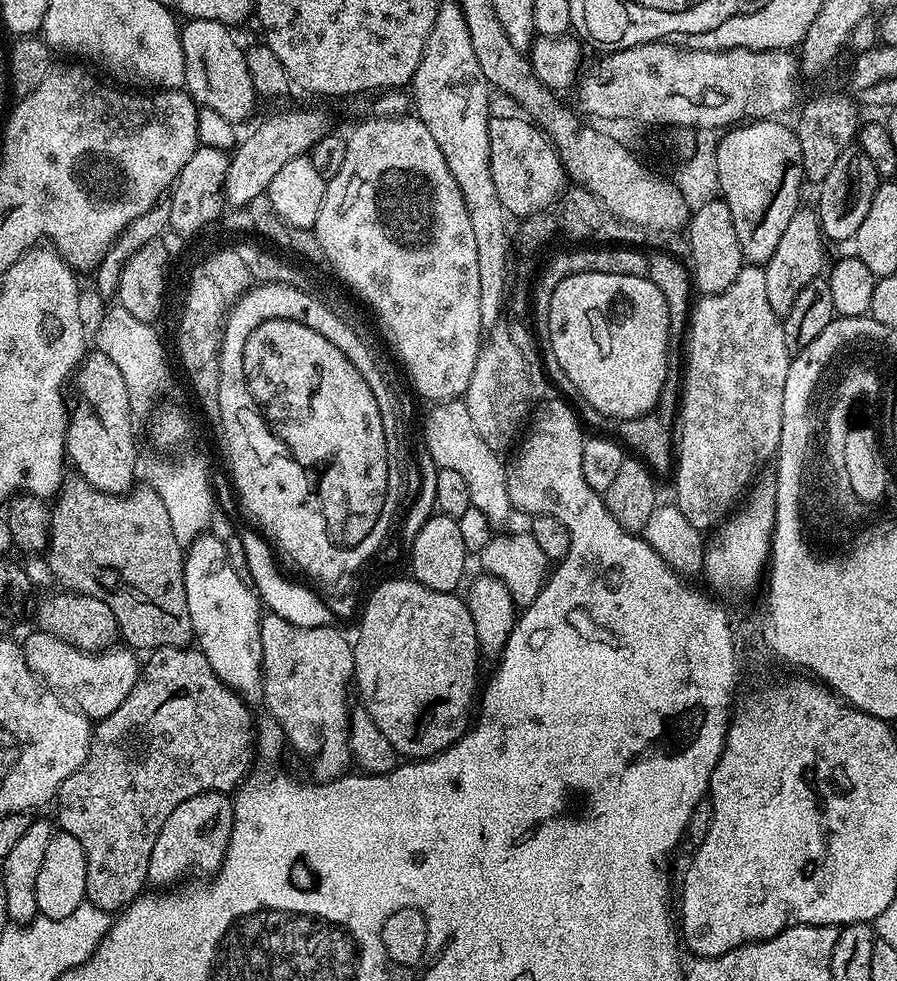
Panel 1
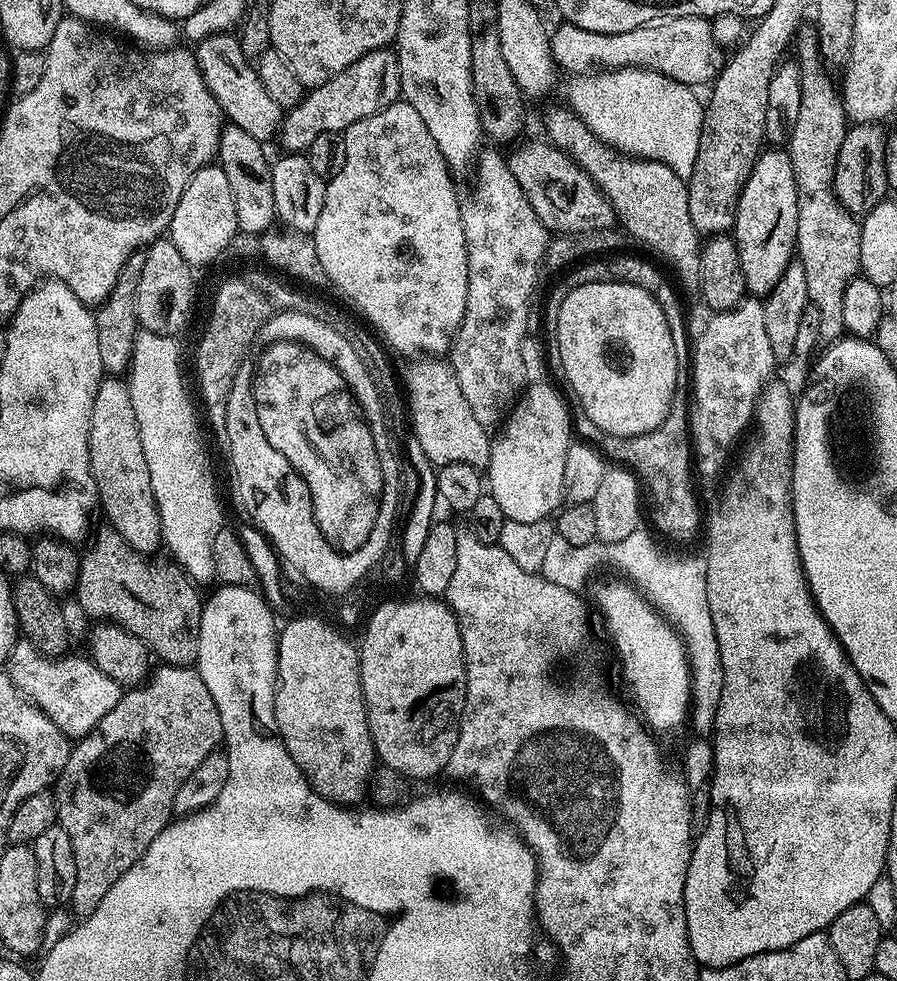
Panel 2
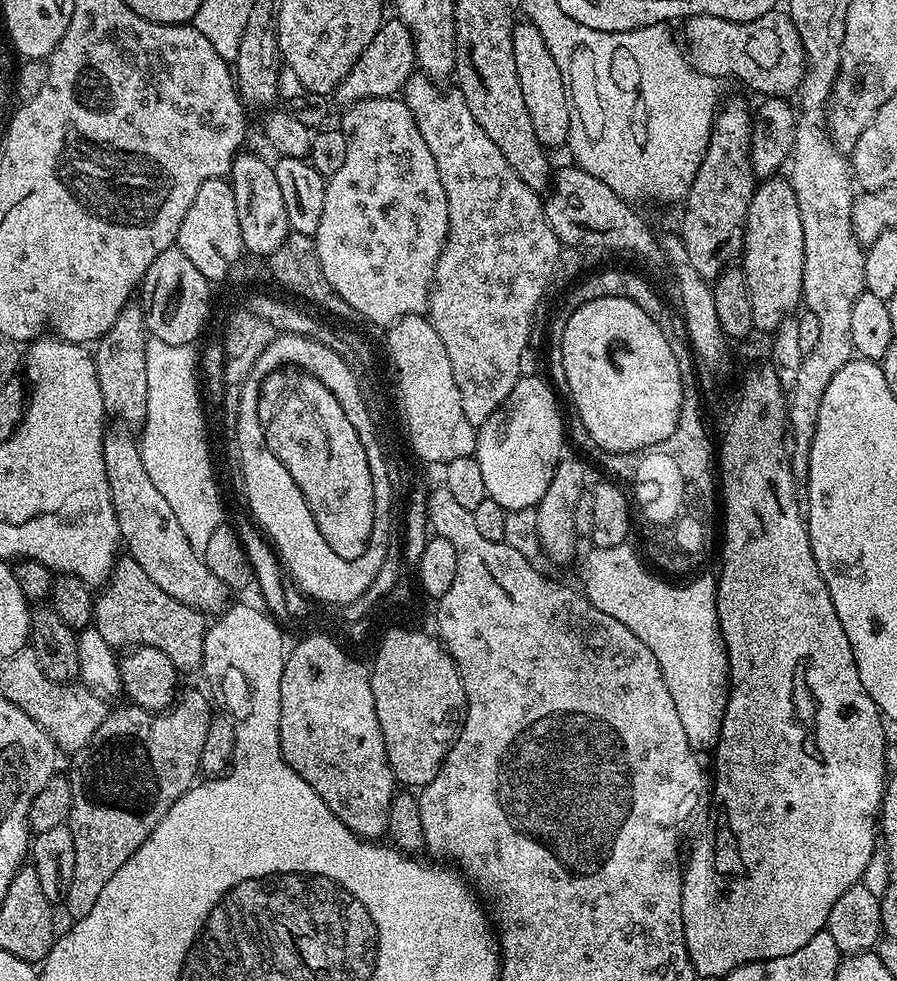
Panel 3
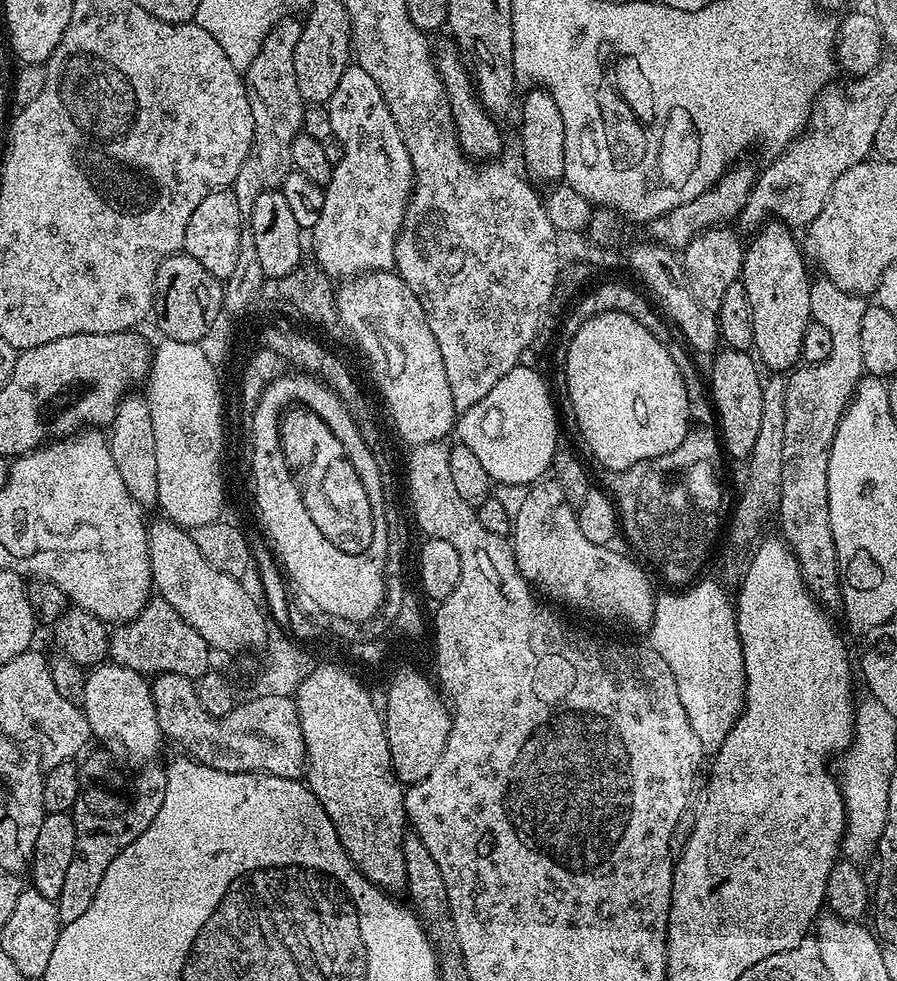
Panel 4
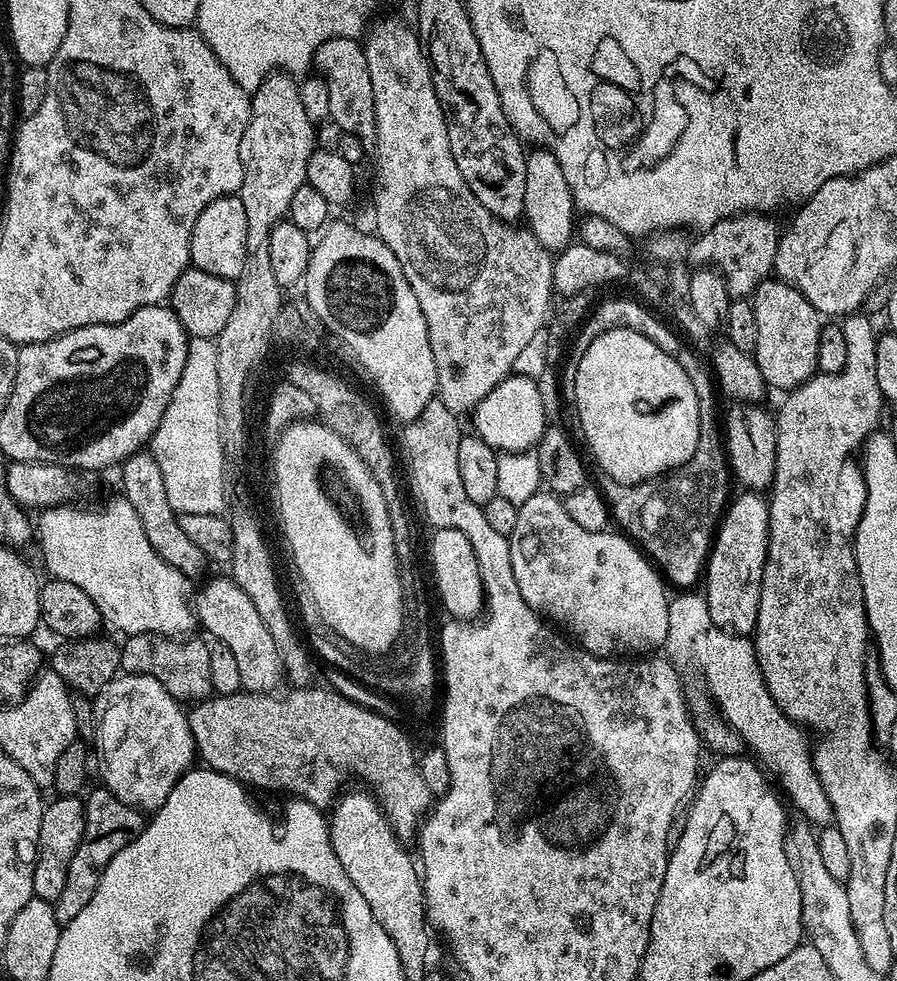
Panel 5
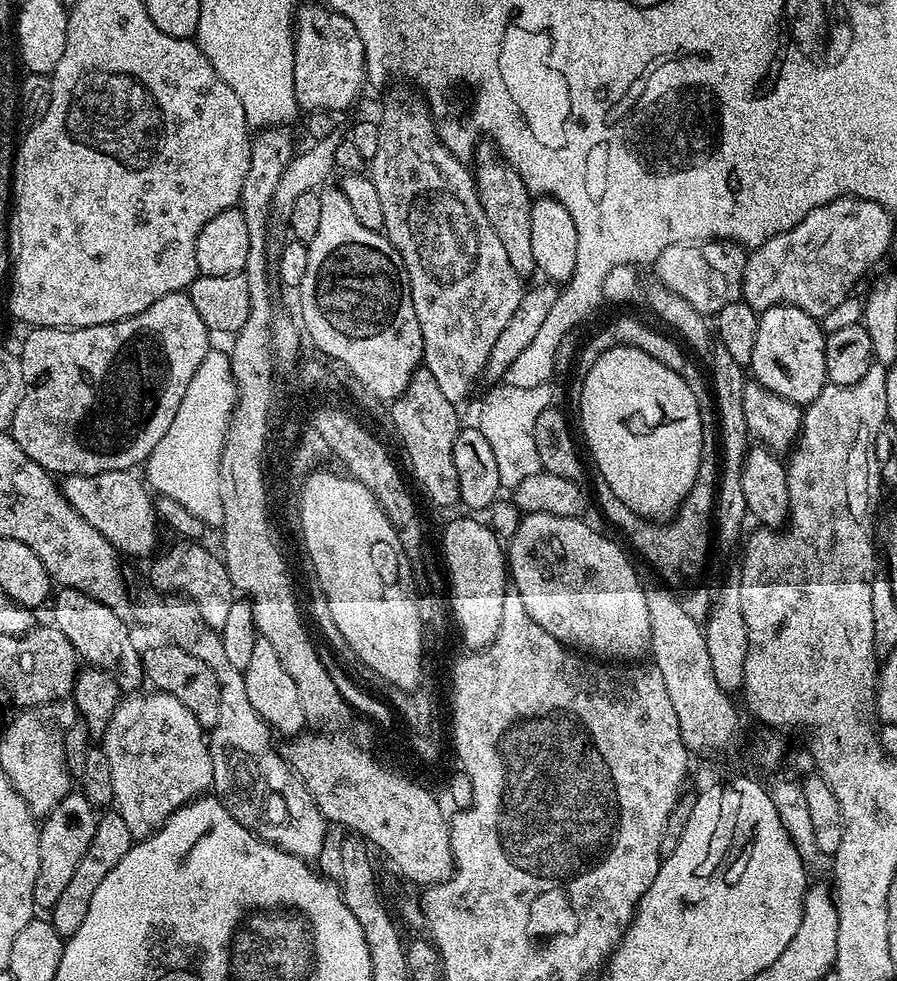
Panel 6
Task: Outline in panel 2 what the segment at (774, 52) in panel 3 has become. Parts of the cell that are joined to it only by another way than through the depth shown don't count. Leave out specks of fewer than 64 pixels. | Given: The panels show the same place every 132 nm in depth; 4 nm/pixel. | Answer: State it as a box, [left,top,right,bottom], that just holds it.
[551,16,723,88]

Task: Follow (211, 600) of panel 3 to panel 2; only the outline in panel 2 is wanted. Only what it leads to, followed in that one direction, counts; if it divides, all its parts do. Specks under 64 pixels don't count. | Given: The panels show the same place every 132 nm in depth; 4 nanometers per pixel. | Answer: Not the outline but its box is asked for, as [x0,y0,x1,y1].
[88,374,161,554]

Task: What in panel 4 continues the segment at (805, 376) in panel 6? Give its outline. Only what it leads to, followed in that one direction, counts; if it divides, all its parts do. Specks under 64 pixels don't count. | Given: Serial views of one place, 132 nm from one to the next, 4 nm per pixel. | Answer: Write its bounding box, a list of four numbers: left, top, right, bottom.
[740,222,812,374]

